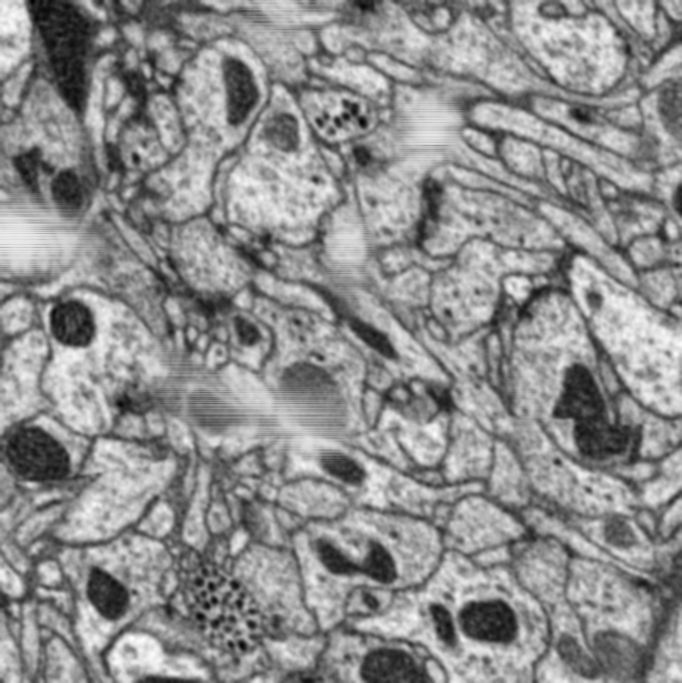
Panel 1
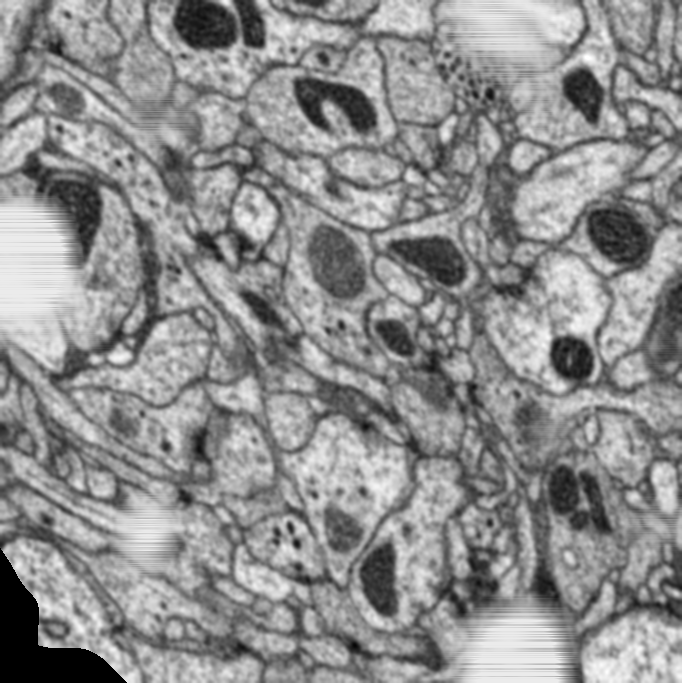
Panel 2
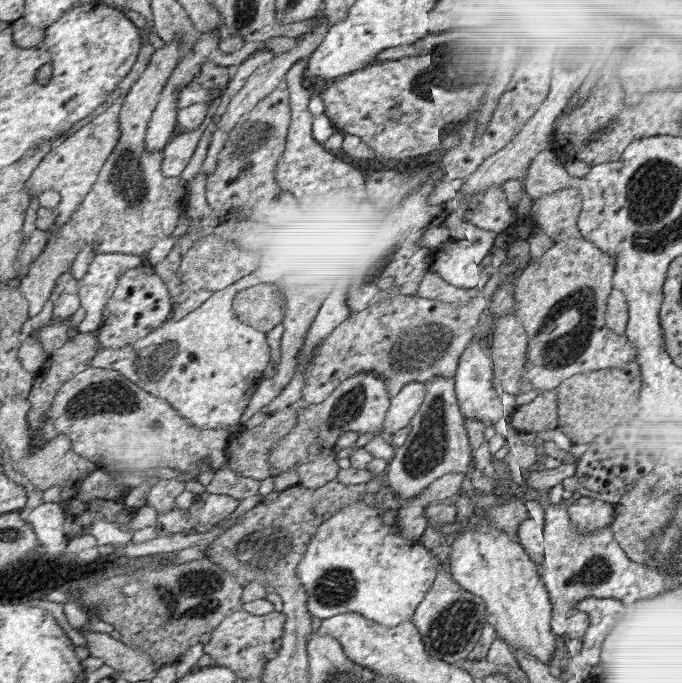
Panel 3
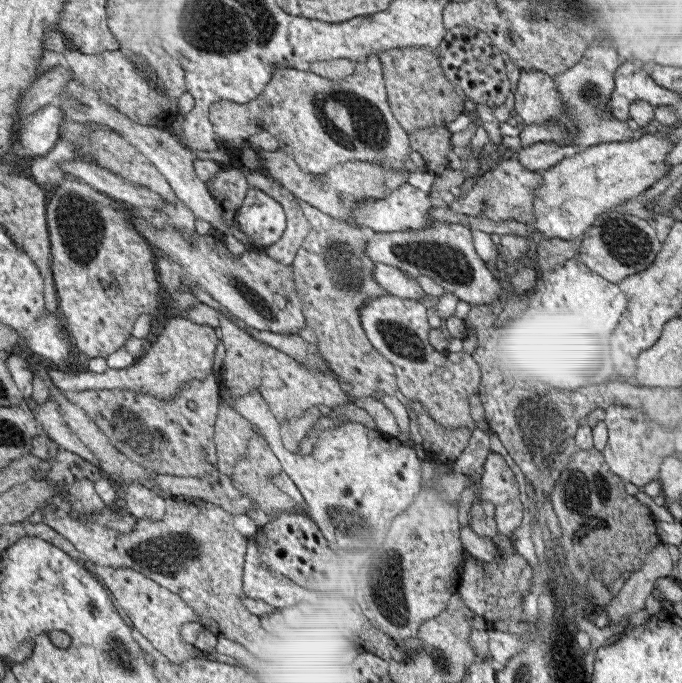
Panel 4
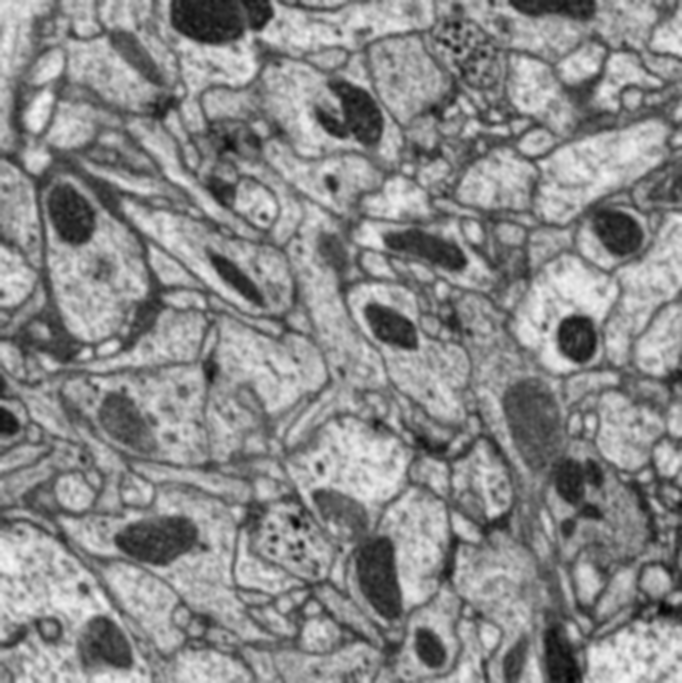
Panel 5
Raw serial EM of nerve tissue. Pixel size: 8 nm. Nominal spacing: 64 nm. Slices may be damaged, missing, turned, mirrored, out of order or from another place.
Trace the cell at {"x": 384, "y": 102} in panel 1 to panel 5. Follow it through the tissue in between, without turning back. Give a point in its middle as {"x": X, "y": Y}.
{"x": 253, "y": 573}

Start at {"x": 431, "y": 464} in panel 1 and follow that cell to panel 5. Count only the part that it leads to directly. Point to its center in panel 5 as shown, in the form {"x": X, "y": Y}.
{"x": 251, "y": 199}

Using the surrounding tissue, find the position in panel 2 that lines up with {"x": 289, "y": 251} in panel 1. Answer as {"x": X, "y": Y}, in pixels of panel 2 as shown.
{"x": 342, "y": 410}

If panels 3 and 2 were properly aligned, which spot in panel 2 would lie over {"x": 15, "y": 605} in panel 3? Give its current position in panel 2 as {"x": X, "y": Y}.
{"x": 587, "y": 676}

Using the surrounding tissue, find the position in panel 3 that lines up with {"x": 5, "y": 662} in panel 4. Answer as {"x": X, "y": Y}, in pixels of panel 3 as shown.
{"x": 14, "y": 23}

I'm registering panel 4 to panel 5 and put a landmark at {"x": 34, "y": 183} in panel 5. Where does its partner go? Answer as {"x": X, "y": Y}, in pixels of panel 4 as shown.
{"x": 46, "y": 199}

